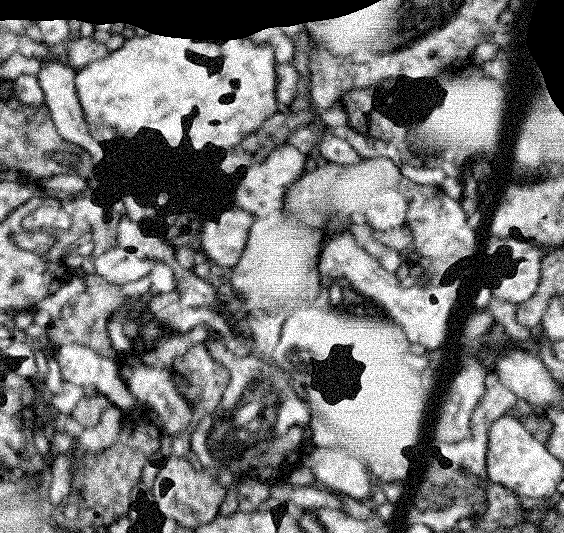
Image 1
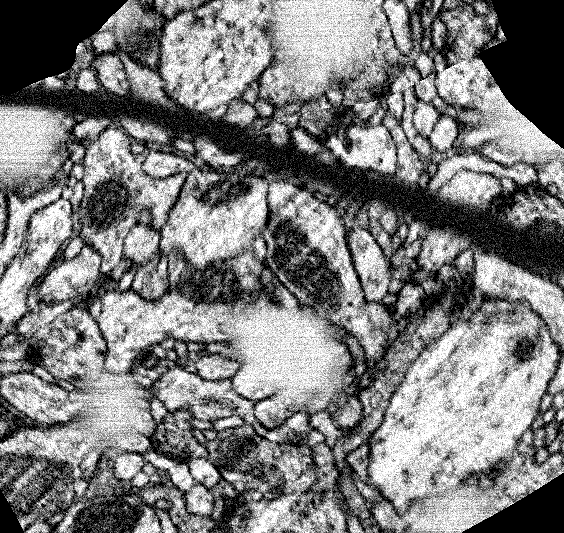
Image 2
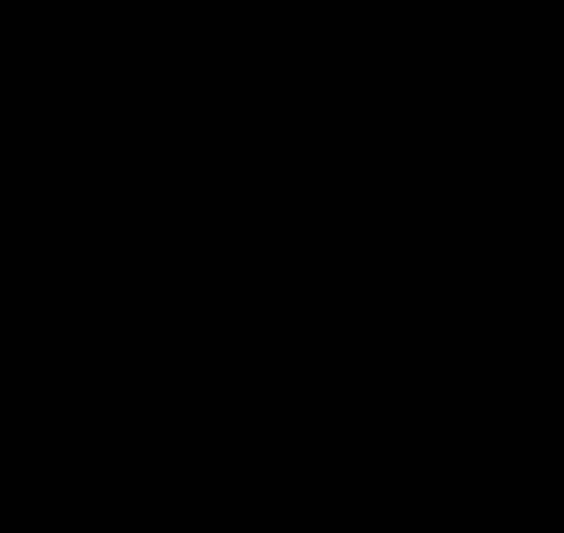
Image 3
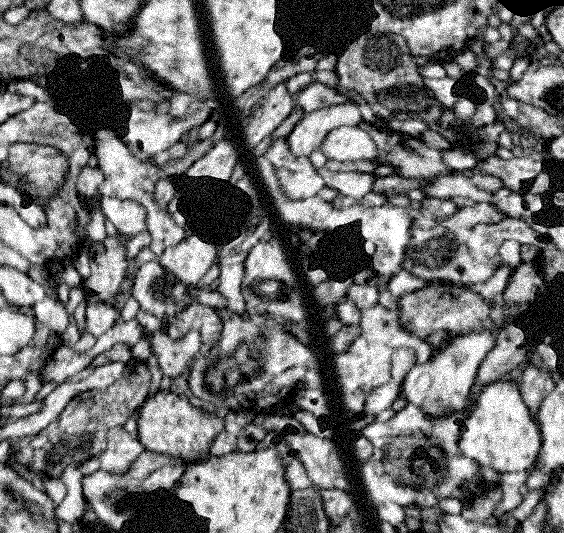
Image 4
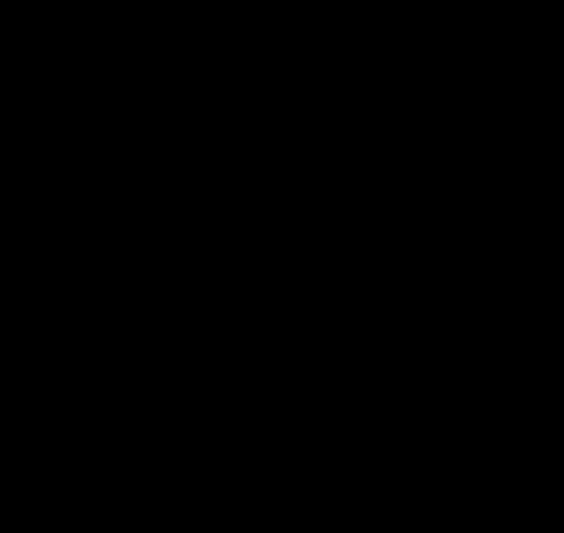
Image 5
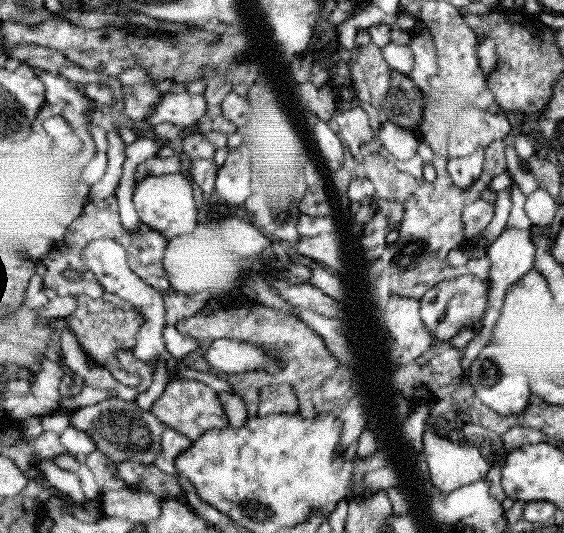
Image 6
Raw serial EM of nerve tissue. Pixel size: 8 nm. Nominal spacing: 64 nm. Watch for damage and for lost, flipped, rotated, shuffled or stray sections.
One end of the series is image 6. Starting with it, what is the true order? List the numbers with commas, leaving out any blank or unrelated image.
6, 2, 1, 4

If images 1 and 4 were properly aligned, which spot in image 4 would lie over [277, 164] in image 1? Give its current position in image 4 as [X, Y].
[263, 116]

